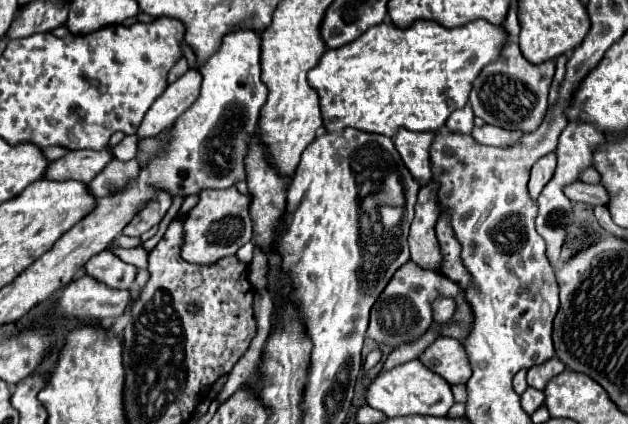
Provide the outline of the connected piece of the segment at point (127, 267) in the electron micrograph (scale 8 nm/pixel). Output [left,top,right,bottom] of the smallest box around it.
[86,251,138,289]

